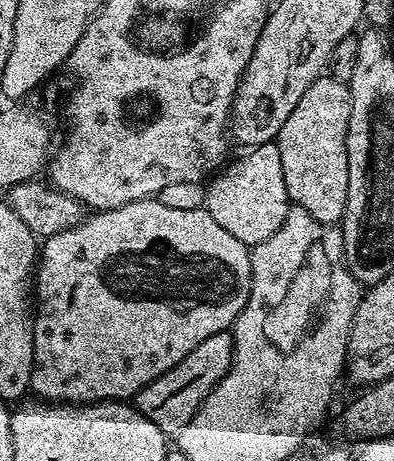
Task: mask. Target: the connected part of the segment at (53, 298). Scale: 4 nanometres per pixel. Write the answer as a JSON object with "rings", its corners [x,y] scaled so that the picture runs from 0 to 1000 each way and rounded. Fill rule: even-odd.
{"rings":[[[368,430],[335,443],[315,443],[292,456],[254,456],[231,462],[170,499],[142,503],[104,527],[91,562],[91,670],[81,681],[86,711],[86,796],[76,818],[76,846],[96,852],[99,866],[127,876],[226,876],[234,872],[297,872],[338,866],[396,816],[416,816],[426,798],[447,798],[497,746],[591,709],[635,640],[640,616],[637,536],[619,531],[589,503],[558,495],[520,451],[487,460],[424,451],[398,430]]]}

